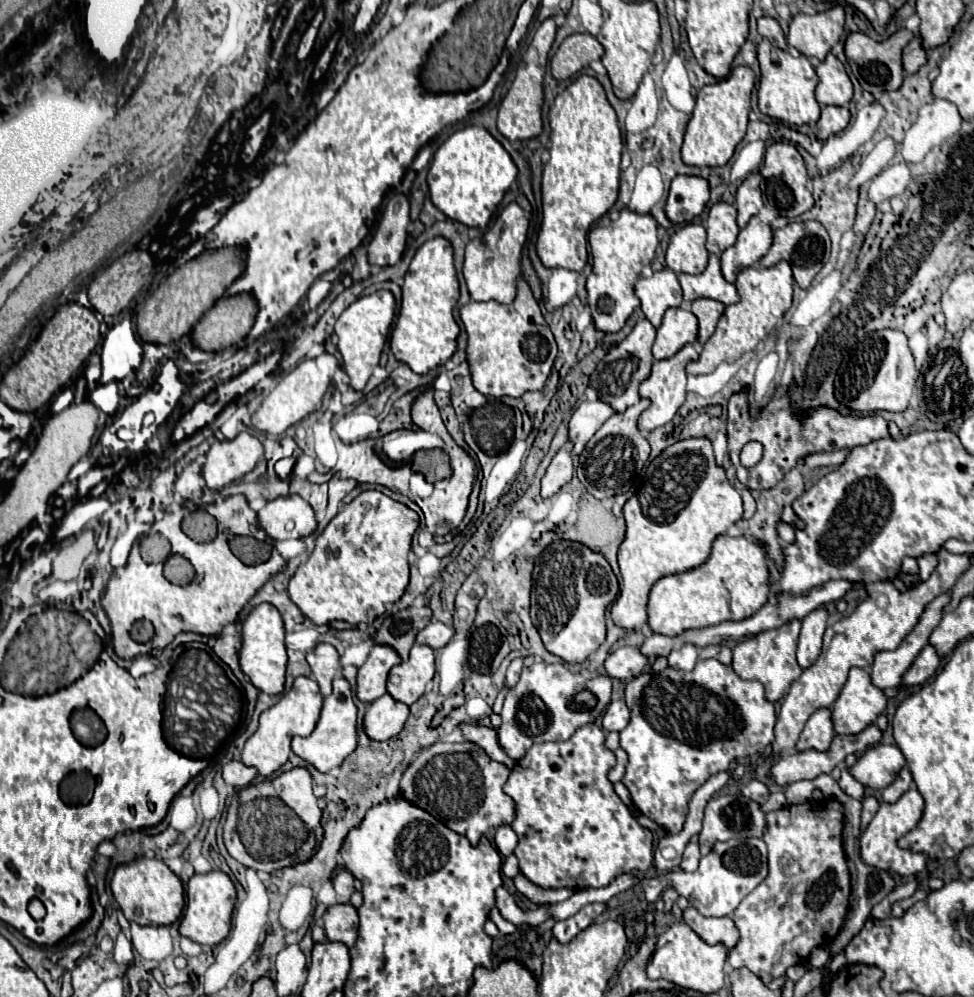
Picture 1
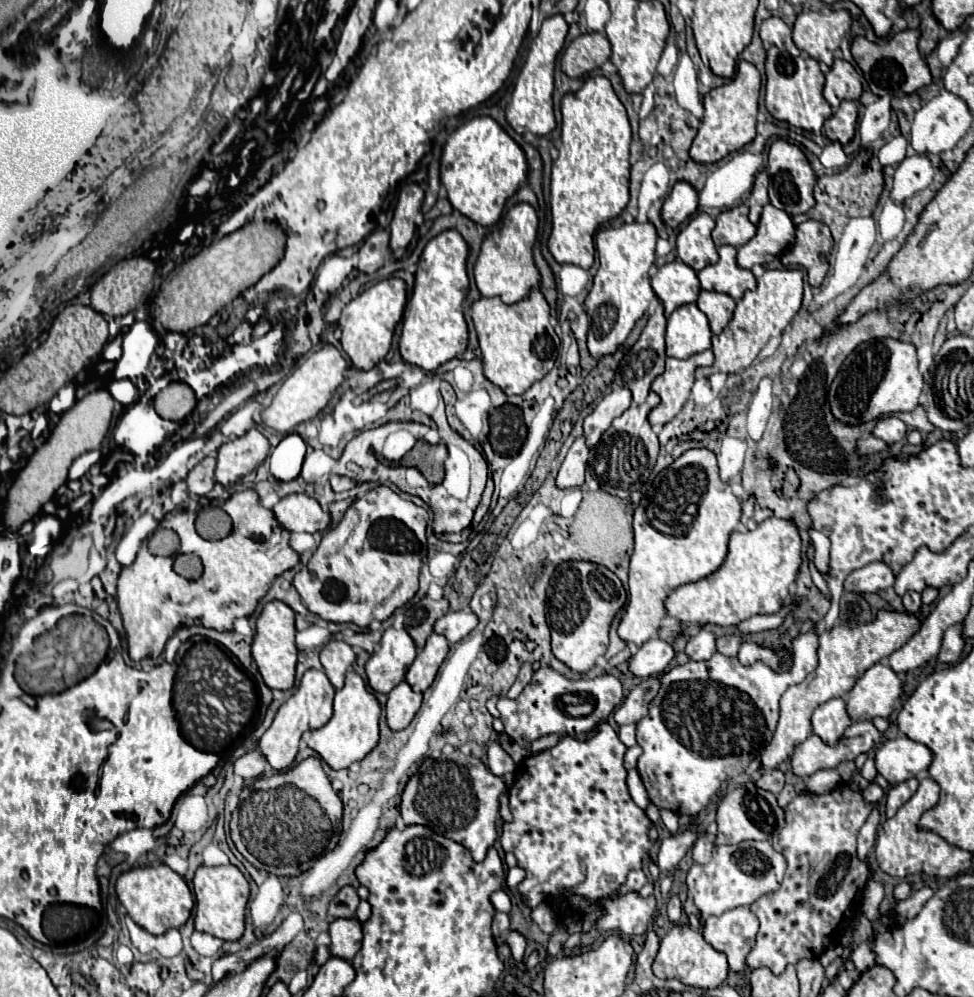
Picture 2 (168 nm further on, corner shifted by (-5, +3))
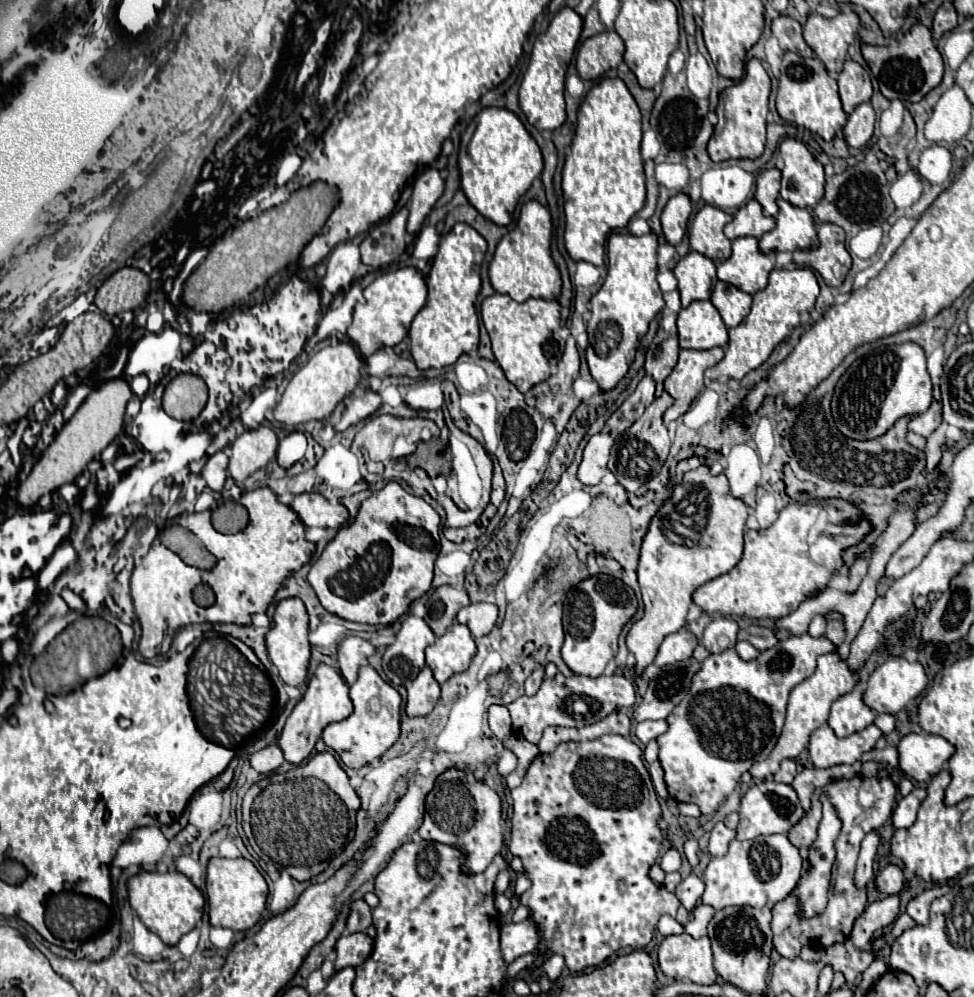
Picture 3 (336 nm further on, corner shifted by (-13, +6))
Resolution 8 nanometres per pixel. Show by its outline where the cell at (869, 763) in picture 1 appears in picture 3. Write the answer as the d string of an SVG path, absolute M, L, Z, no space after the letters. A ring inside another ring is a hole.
M909 733L899 741L899 765L901 769L919 783L927 783L945 767L955 747L931 733Z

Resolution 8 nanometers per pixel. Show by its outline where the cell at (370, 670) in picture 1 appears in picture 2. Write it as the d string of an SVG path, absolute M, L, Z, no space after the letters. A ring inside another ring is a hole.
M401 628L385 630L379 650L367 660L365 672L369 686L375 692L389 694L405 676L405 670L415 660L415 642Z

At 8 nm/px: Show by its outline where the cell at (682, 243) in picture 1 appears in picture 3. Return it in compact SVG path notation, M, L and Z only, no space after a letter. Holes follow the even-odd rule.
M703 205L689 229L689 241L691 247L707 257L711 257L715 263L727 261L731 255L731 241L725 237L723 227L733 217L717 207Z

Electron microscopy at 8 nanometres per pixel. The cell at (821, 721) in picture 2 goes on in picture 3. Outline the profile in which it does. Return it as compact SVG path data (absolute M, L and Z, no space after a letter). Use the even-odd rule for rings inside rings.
M853 689L833 703L827 723L837 737L847 737L871 725L875 717L877 713L863 703L863 693L859 693L859 689Z

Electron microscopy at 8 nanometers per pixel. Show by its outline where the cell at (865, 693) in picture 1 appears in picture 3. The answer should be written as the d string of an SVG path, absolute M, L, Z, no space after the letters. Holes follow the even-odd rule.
M891 657L869 675L863 699L875 713L895 715L925 687L927 673L919 661L909 663L903 657Z

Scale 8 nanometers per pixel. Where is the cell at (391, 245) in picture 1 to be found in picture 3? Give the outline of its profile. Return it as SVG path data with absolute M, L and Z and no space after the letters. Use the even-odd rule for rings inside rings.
M435 167L425 169L413 187L413 195L409 201L409 221L407 221L407 231L409 233L419 233L425 217L429 215L429 211L433 209L435 201L443 195L445 189L445 181L441 177L441 173Z

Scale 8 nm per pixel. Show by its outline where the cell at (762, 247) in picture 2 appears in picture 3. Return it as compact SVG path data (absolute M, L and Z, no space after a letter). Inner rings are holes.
M779 199L777 205L777 225L759 239L761 251L797 251L819 247L813 213L809 209L793 207L783 199Z

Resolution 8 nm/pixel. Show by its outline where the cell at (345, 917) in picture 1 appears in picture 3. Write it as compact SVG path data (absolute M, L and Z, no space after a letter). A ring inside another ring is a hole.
M365 933L343 935L335 947L335 953L337 953L335 969L341 971L345 967L361 965L371 955L371 949L373 949L373 939L369 935Z

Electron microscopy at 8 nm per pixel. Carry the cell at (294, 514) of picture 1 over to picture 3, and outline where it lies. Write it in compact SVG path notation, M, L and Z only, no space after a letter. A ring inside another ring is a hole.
M319 493L295 495L291 509L301 517L301 521L307 527L335 527L335 529L339 529L349 519L345 505L341 505L341 503L331 505Z

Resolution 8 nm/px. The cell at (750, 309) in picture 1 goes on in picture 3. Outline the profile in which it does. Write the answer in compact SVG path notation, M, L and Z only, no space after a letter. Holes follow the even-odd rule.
M797 267L793 271L787 269L773 269L769 275L769 283L763 291L753 295L751 313L733 329L729 329L729 343L725 349L725 357L705 371L705 377L715 381L723 375L731 379L743 379L749 371L757 369L771 351L799 325L799 315L811 311L815 299L819 295L819 283L811 269Z

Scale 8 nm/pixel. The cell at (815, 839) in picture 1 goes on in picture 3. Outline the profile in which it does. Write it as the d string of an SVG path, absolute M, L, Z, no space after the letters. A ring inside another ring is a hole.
M855 775L853 779L841 779L841 781L833 781L829 785L825 785L823 789L817 789L813 795L813 803L811 803L811 811L791 827L789 841L795 847L809 847L813 843L813 839L817 839L817 823L821 821L821 803L819 803L819 795L829 795L831 803L837 807L837 815L843 821L843 829L841 835L837 839L837 861L833 867L833 877L831 877L831 889L829 889L829 903L825 909L825 915L819 915L817 919L797 919L797 899L793 895L789 895L787 899L779 901L773 907L773 921L771 921L771 929L773 929L773 945L779 951L779 955L793 959L799 955L799 951L809 945L809 947L829 947L833 943L843 943L847 941L853 921L863 913L865 905L867 905L867 891L857 891L855 883L853 883L853 871L855 871L855 863L857 863L857 855L859 855L859 845L863 841L863 837L871 831L875 831L877 827L881 827L893 813L893 805L895 805L895 795L897 795L897 785L893 783L891 777L865 777L865 775Z

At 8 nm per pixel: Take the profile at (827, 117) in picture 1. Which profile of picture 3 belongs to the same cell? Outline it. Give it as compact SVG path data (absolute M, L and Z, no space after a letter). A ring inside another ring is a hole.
M861 103L847 119L847 125L843 129L845 141L849 147L863 147L875 129L875 111L871 103Z

